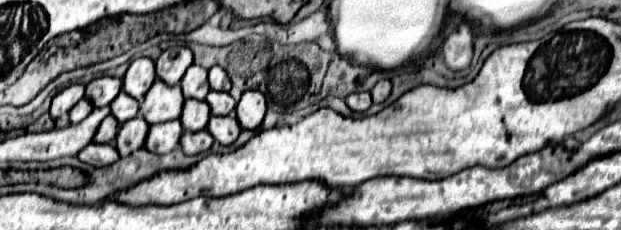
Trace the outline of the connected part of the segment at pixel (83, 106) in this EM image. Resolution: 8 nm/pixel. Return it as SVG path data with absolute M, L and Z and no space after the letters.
M82 98L72 110L70 110L70 124L78 124L78 122L82 122L90 112L92 112L92 104L90 104L90 100L86 100L86 98Z

